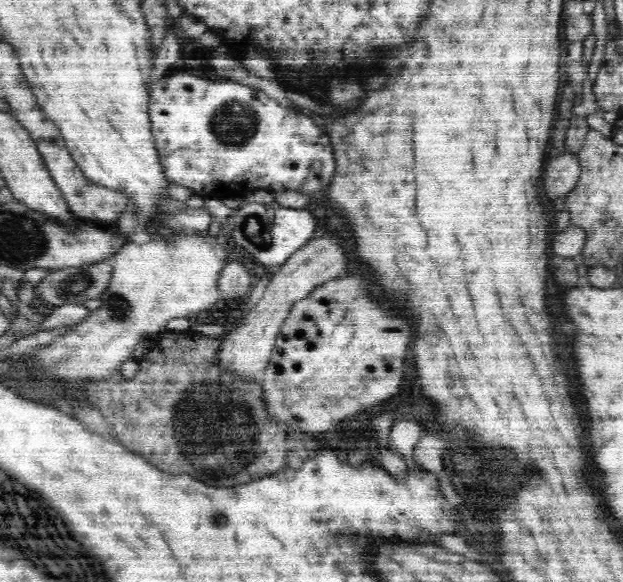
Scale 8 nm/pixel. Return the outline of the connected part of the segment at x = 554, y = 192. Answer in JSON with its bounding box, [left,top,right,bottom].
[541,150,581,197]

